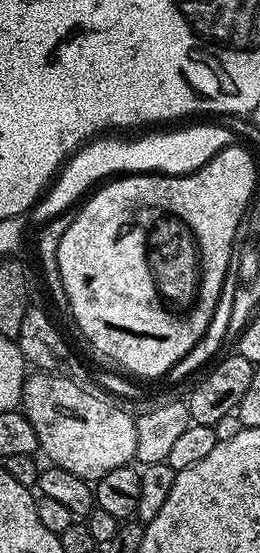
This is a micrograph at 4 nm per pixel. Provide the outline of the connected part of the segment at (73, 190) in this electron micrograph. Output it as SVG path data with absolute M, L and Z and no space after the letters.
M198 124L172 132L150 134L134 140L122 140L120 136L100 136L91 139L71 155L61 167L52 185L45 191L40 201L32 207L30 218L33 218L36 224L51 221L79 203L83 199L82 194L90 186L95 187L113 176L129 173L157 173L176 177L190 174L204 166L221 148L233 145L233 142L234 138L228 129L214 124Z

